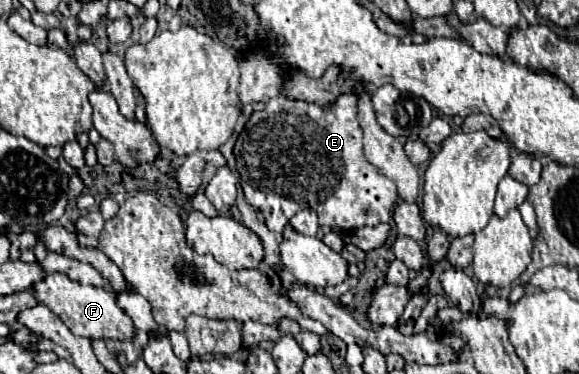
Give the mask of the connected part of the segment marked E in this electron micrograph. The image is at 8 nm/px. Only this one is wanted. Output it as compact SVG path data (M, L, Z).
M285 95L271 99L263 111L251 115L235 143L245 201L259 209L265 225L277 233L285 229L287 221L283 199L289 199L299 209L315 209L321 227L329 225L341 233L387 223L397 203L397 187L369 165L361 139L357 95L341 95L331 109L291 101Z

